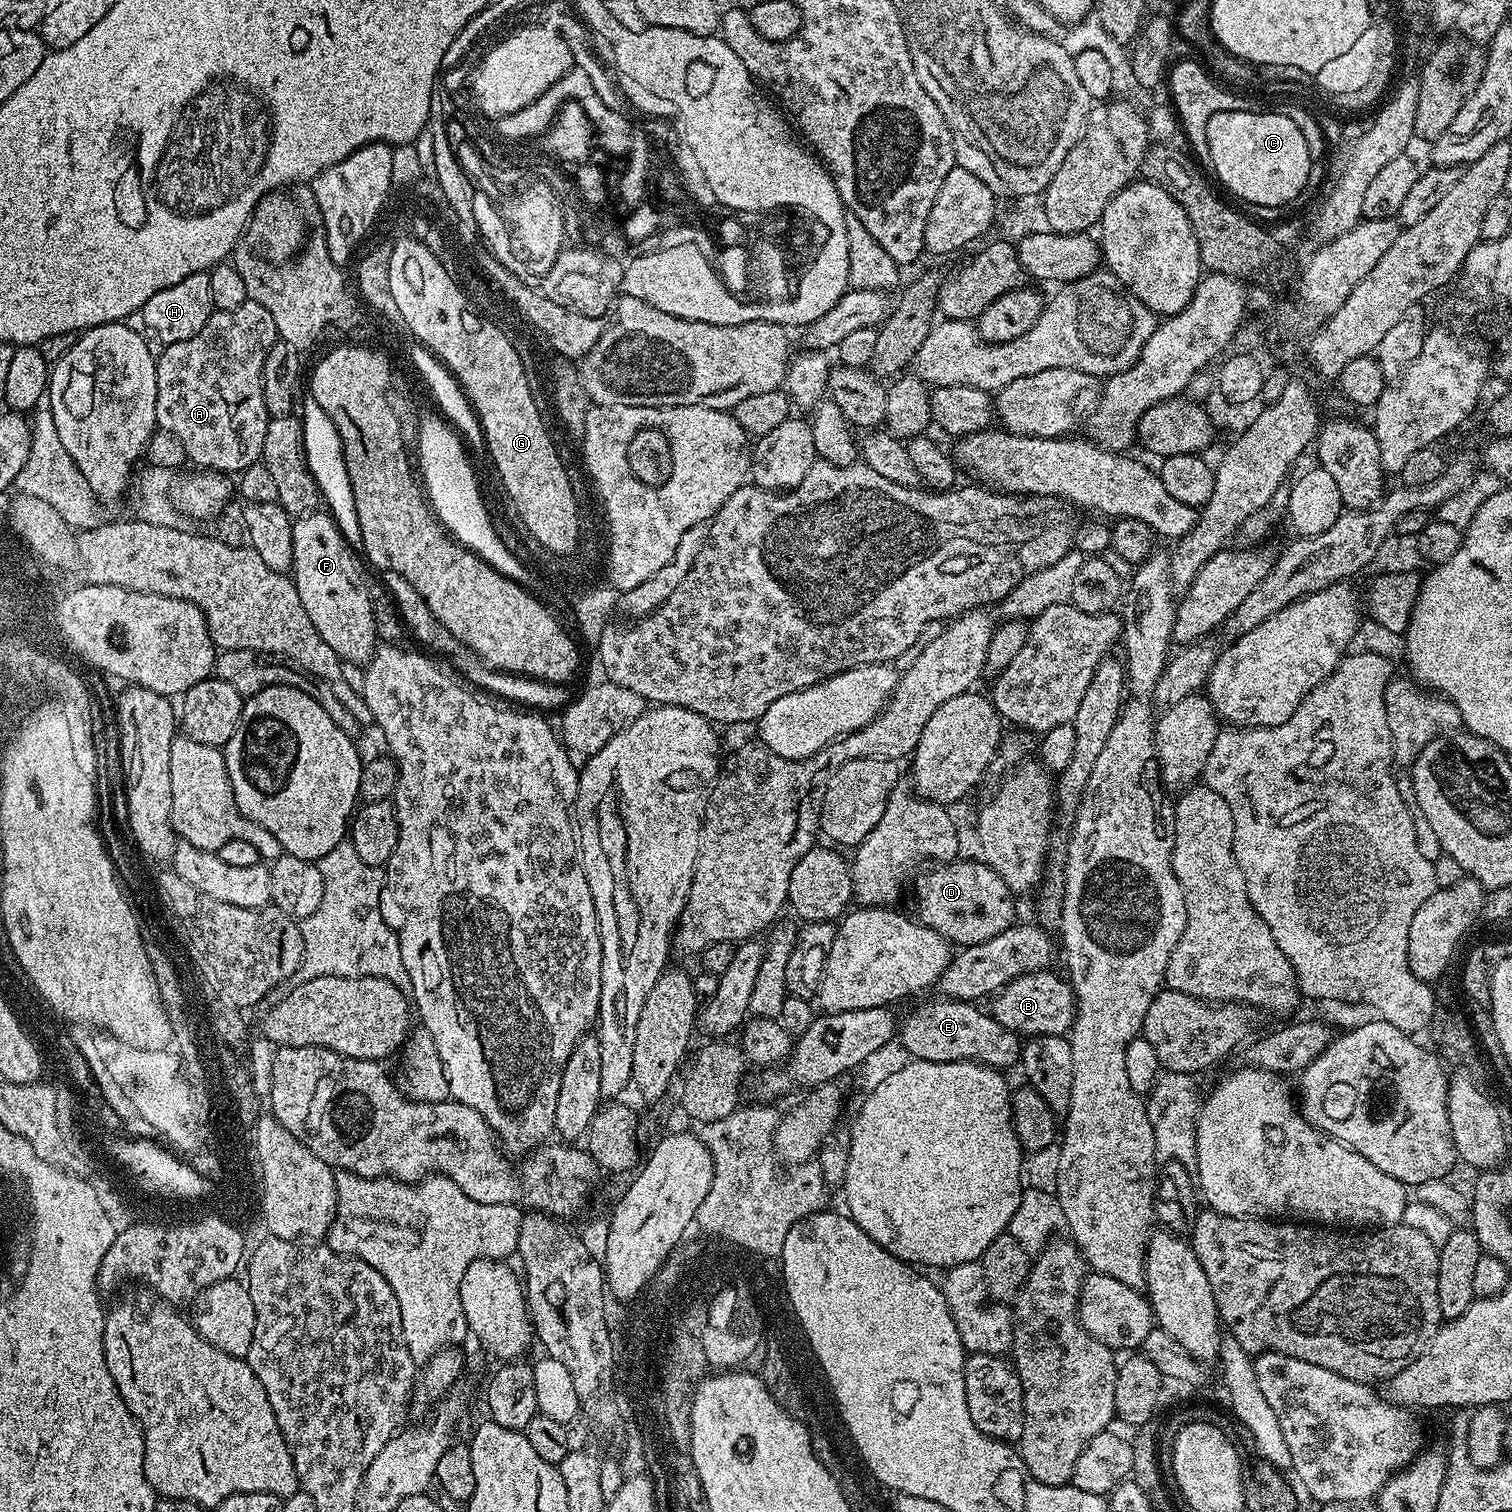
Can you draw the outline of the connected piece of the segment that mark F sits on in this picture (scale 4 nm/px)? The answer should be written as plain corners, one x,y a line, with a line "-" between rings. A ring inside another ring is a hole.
317,510
301,516
292,526
292,567
296,572
294,583
298,590
298,598
302,598
302,606
306,606
306,614
310,614
310,622
314,622
314,630
322,634
322,642
340,656
341,661
350,664
367,665
376,653
376,616
372,613
372,600
368,597
368,588
360,577
358,569
352,565
354,552
340,533
339,527
327,511

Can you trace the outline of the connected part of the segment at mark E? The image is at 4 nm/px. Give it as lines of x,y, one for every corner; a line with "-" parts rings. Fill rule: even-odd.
936,998
933,1004
924,1004
921,1008
916,1008
908,1017
903,1017
902,1023
898,1028
899,1043
904,1043
904,1048
909,1052
909,1057
912,1060
925,1060
926,1062
954,1062
955,1060
975,1060
977,1064
985,1064
987,1068
995,1068
997,1070
1008,1070
1011,1064
1015,1065
1020,1058
1020,1050
1022,1047
1022,1040
1017,1033
1012,1032
1006,1026
1002,1026
995,1020
987,1011
979,1012
975,1003
966,1000
945,1000
943,998

